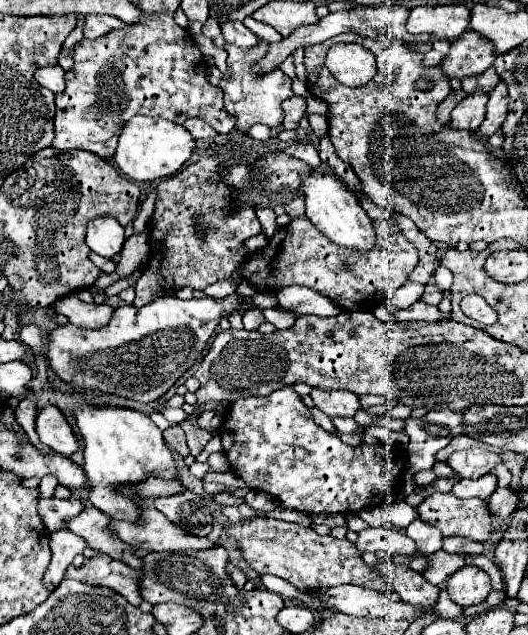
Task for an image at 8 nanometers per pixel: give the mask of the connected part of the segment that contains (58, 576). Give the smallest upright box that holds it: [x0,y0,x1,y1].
[43,530,87,590]

